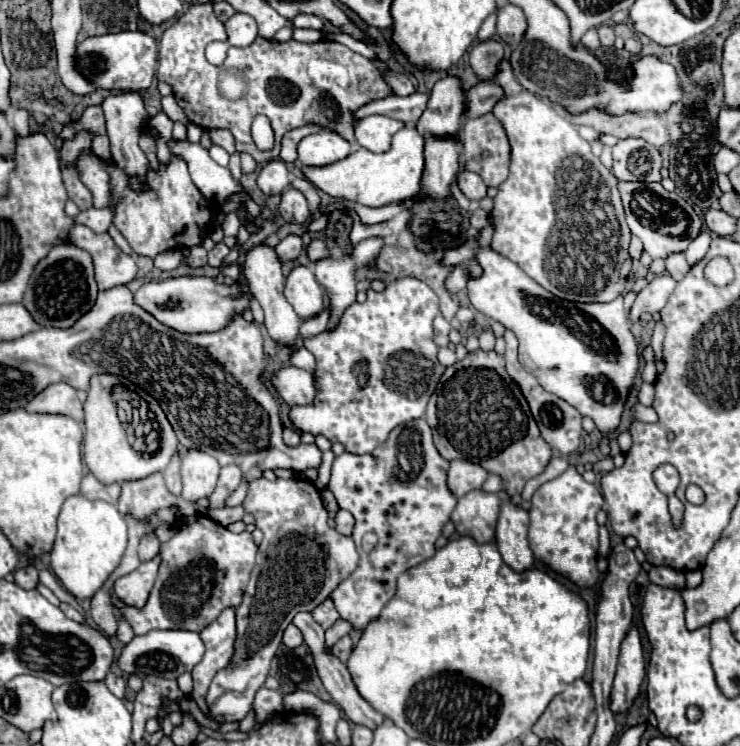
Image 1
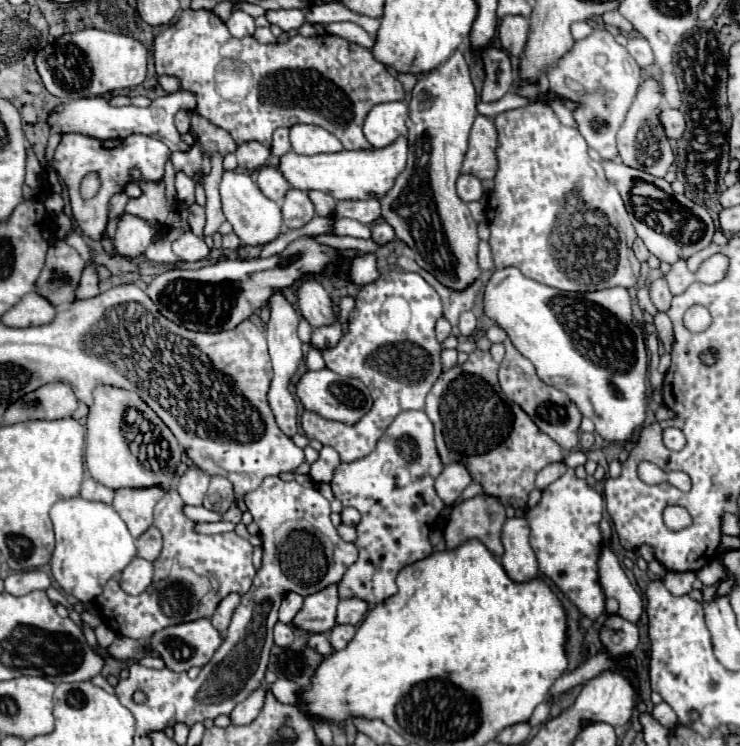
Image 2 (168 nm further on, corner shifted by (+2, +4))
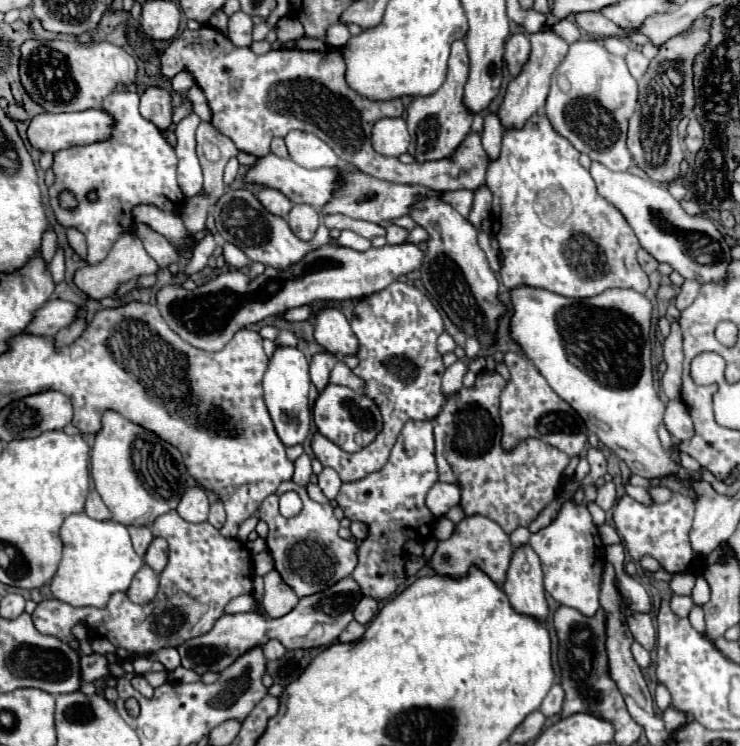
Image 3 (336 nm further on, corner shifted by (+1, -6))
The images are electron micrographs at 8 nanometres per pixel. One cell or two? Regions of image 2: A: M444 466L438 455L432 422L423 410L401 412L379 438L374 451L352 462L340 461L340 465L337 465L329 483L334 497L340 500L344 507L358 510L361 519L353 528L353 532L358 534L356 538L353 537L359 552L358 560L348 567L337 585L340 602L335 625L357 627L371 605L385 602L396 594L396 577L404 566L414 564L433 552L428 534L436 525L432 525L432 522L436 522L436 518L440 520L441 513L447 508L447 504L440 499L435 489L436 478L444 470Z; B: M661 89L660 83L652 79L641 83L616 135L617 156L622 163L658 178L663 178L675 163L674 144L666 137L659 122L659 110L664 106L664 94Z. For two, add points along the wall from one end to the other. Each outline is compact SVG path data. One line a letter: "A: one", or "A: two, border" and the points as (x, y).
A: two, border (340, 600), (346, 597), (357, 597), (370, 605)
B: one

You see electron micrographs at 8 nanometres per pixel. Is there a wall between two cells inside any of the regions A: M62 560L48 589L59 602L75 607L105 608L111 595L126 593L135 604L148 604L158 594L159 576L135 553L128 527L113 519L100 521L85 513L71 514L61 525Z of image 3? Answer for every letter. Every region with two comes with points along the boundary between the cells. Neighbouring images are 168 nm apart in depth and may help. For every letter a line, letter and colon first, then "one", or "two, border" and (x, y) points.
A: two, border (144, 564), (134, 574), (126, 589), (126, 593)

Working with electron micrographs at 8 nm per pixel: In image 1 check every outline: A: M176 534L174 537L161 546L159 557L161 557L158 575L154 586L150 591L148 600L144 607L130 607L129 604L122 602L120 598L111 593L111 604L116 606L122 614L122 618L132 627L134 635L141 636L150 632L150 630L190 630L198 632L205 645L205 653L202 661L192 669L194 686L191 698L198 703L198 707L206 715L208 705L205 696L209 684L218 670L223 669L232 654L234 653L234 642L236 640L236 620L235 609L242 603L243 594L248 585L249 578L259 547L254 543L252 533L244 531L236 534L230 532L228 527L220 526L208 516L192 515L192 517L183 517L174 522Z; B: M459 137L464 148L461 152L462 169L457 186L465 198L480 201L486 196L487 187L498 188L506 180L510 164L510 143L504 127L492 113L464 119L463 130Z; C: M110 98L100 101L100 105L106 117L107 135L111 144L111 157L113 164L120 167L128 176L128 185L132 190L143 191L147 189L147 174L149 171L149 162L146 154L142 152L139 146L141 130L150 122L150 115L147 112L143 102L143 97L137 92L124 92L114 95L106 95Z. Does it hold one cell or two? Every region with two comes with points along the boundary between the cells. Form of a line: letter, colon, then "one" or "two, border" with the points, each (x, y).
A: two, border (235, 608), (226, 607), (199, 633)
B: two, border (462, 168), (475, 171), (487, 186)
C: one

